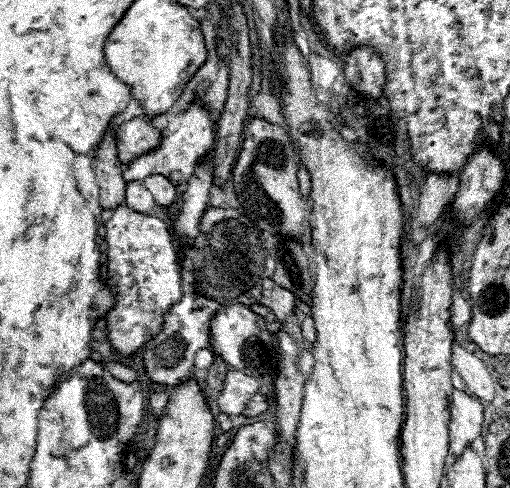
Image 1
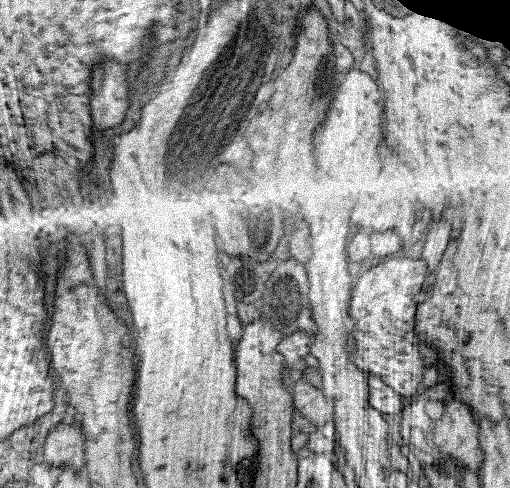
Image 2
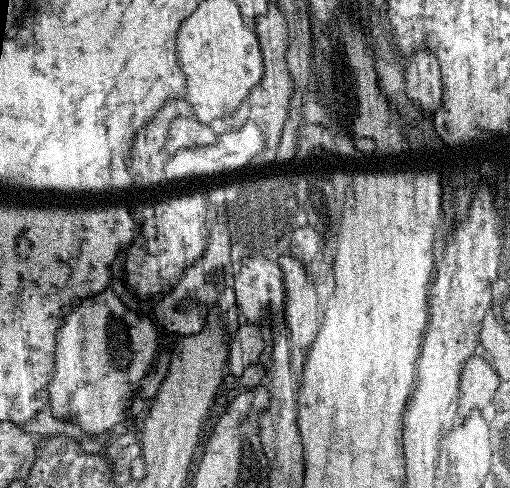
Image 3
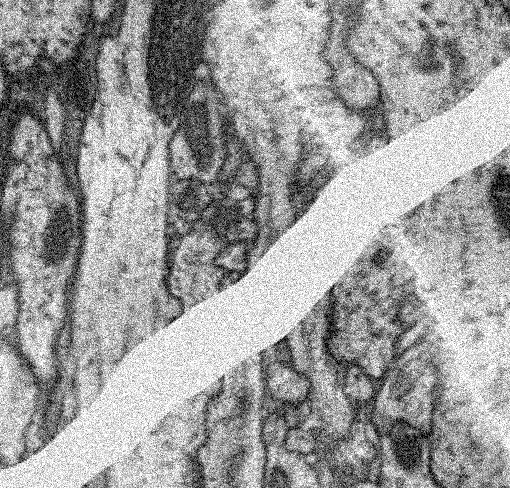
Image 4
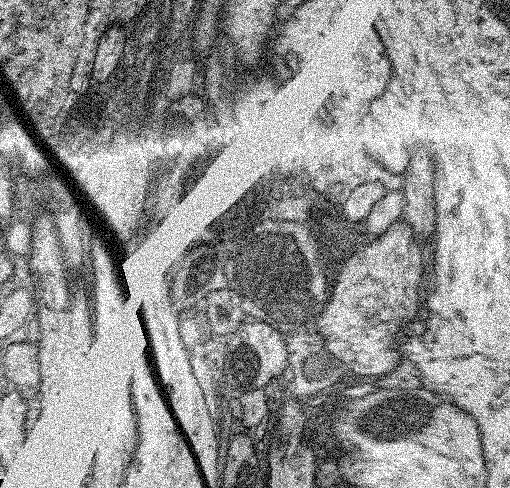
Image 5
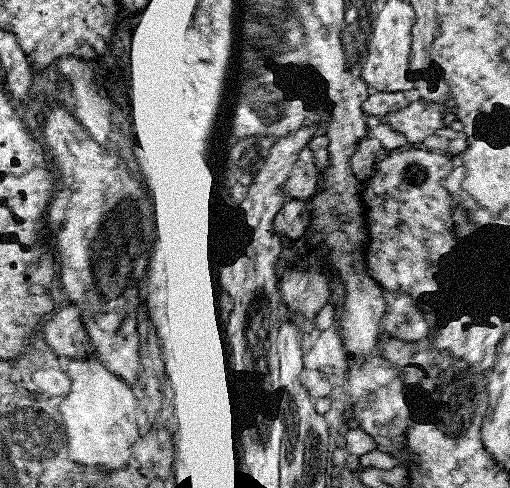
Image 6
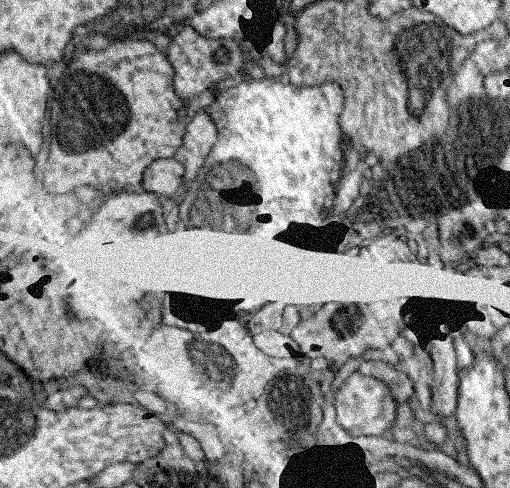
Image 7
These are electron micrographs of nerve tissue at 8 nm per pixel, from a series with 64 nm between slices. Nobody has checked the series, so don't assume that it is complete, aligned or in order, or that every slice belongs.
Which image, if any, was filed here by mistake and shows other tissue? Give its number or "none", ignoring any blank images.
7

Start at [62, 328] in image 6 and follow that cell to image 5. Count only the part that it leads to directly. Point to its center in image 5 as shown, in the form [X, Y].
[22, 366]

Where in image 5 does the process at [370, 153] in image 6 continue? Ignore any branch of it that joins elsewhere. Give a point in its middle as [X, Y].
[358, 205]

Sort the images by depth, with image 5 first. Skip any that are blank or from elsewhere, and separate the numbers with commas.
5, 1, 3, 2, 4, 6

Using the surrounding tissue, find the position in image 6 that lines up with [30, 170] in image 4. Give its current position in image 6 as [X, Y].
[80, 187]

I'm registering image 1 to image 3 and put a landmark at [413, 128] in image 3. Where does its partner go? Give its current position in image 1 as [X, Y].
[361, 102]

